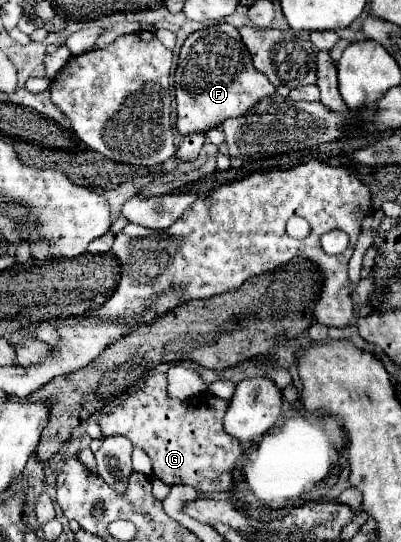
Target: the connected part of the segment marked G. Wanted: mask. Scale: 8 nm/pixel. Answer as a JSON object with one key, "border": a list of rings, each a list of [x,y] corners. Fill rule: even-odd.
{"border":[[[156,374],[146,380],[146,388],[128,396],[122,404],[98,418],[102,428],[100,439],[92,440],[90,450],[100,449],[102,440],[112,434],[120,434],[142,448],[154,464],[154,476],[162,482],[190,484],[198,492],[228,492],[232,488],[232,470],[242,454],[238,440],[232,440],[222,428],[222,416],[228,408],[226,400],[220,400],[208,392],[188,400],[172,400],[166,394],[166,374]]]}

